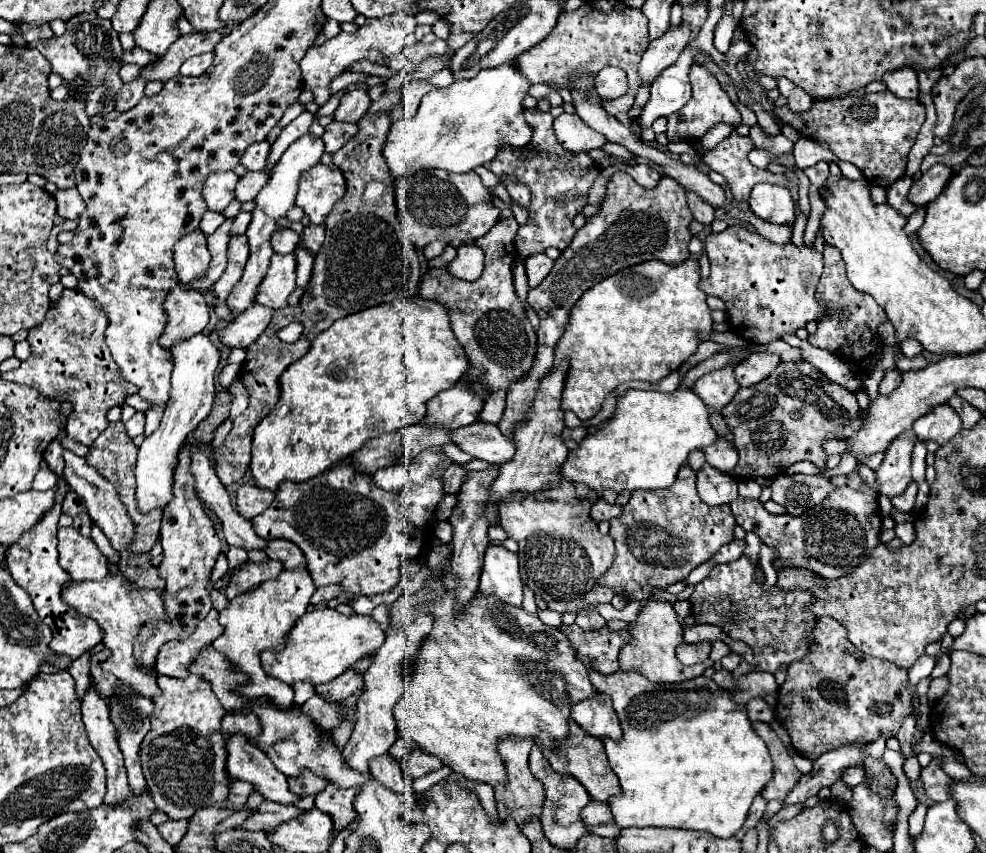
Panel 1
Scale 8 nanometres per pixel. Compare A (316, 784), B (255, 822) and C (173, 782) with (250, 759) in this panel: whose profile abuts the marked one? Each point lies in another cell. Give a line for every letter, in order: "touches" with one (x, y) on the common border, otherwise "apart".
A: touches (292, 790)
B: touches (278, 802)
C: touches (225, 761)

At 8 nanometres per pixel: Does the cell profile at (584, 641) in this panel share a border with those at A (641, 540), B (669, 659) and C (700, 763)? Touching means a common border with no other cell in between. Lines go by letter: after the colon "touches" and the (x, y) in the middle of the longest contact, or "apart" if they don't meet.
A: apart
B: touches (623, 646)
C: touches (602, 673)

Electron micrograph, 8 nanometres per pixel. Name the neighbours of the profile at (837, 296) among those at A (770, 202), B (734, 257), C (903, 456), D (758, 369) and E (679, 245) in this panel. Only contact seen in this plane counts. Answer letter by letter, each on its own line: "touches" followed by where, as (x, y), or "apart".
A: apart
B: touches (817, 284)
C: apart
D: apart
E: apart

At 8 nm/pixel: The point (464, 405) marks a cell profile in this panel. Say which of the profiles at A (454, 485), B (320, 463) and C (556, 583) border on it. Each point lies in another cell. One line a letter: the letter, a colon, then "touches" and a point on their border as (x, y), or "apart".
A: apart
B: touches (437, 394)
C: apart

